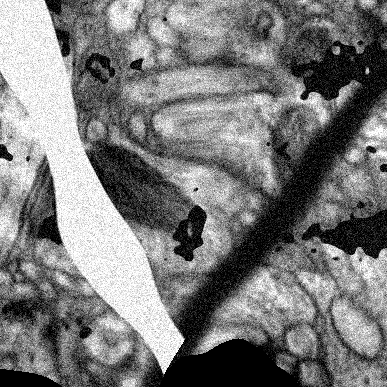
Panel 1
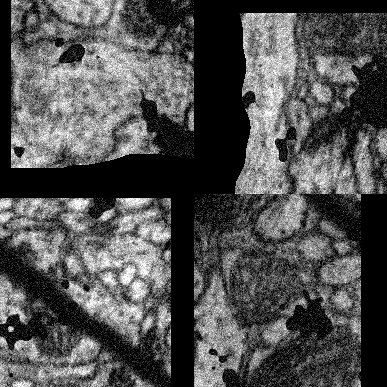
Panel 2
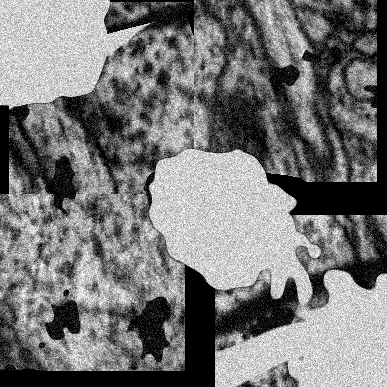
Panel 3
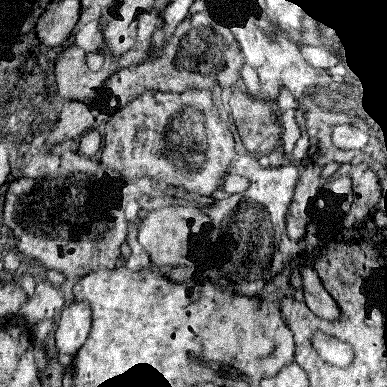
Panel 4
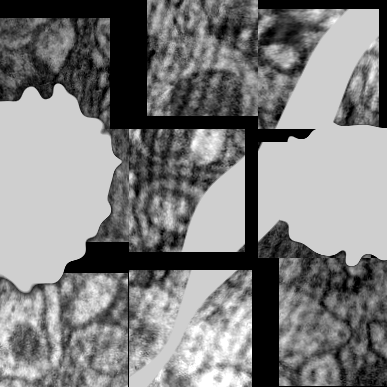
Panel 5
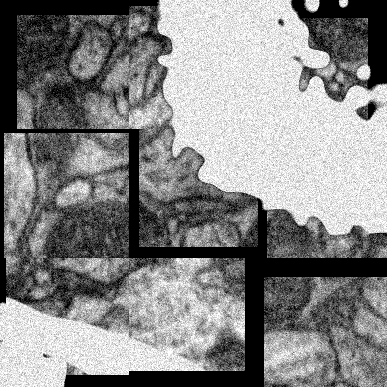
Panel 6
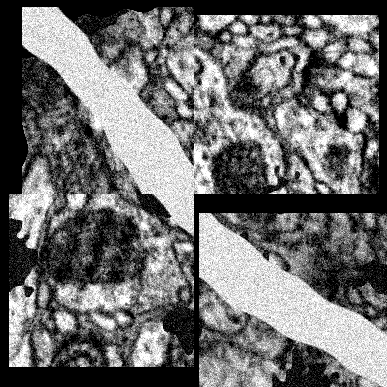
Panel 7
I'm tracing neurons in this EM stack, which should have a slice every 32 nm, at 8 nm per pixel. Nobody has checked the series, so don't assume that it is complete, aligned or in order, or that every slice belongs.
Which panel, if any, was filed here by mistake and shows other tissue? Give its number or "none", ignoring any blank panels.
3

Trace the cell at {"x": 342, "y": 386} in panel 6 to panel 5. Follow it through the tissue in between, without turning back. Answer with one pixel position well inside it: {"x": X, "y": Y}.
{"x": 322, "y": 374}

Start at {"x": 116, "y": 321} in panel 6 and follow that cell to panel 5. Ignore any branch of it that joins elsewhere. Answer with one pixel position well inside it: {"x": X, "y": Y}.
{"x": 100, "y": 292}

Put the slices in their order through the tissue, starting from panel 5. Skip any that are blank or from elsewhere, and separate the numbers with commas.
5, 7, 2, 1, 4, 6

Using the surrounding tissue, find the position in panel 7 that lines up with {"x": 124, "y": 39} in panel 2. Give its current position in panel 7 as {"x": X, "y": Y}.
{"x": 258, "y": 347}

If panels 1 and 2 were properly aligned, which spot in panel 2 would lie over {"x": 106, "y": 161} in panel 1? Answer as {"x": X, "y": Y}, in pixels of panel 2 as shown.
{"x": 296, "y": 352}

